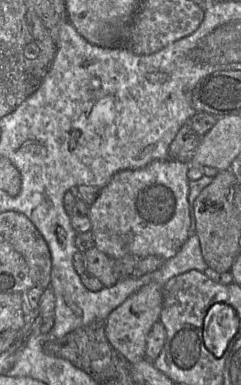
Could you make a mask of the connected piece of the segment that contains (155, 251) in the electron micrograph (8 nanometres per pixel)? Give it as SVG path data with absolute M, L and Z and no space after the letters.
M169 158L114 174L89 206L95 247L113 260L125 255L173 257L190 235L189 165Z

